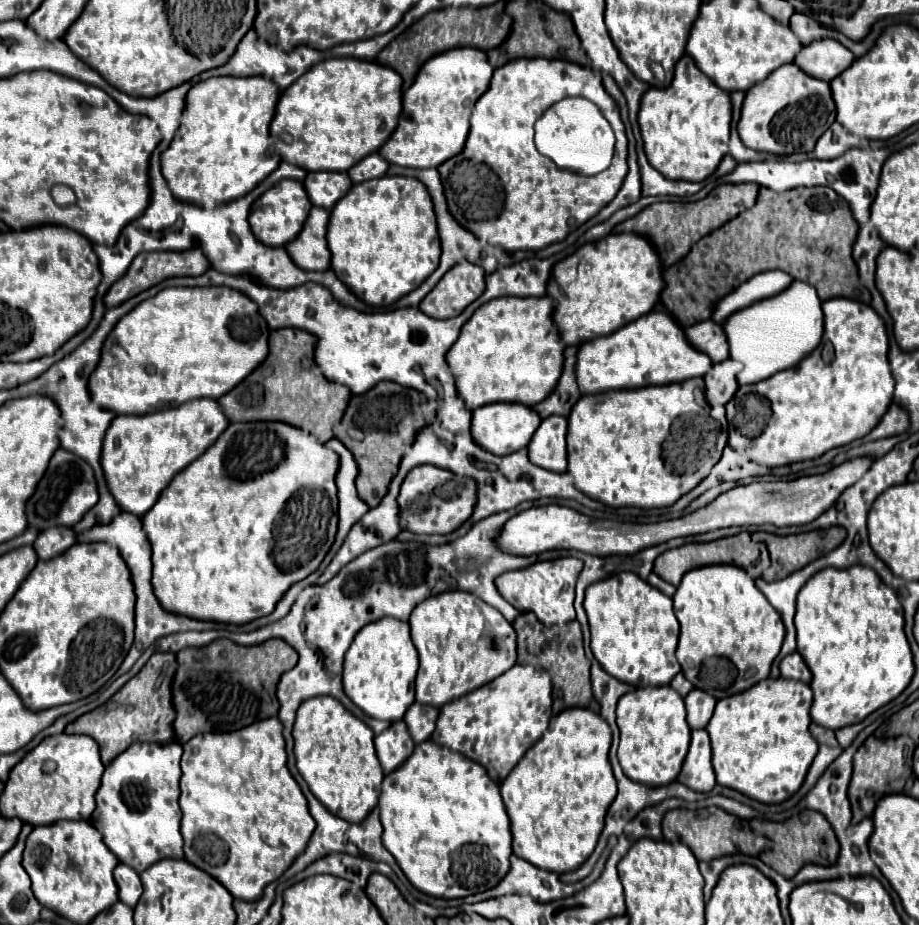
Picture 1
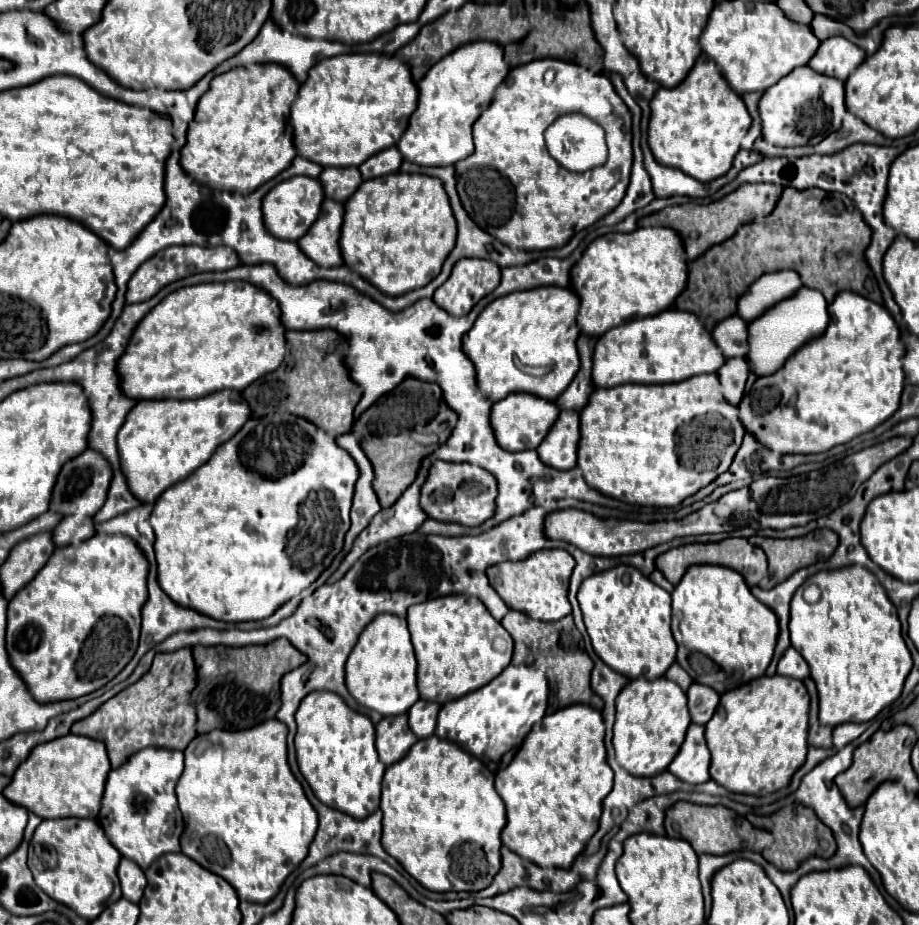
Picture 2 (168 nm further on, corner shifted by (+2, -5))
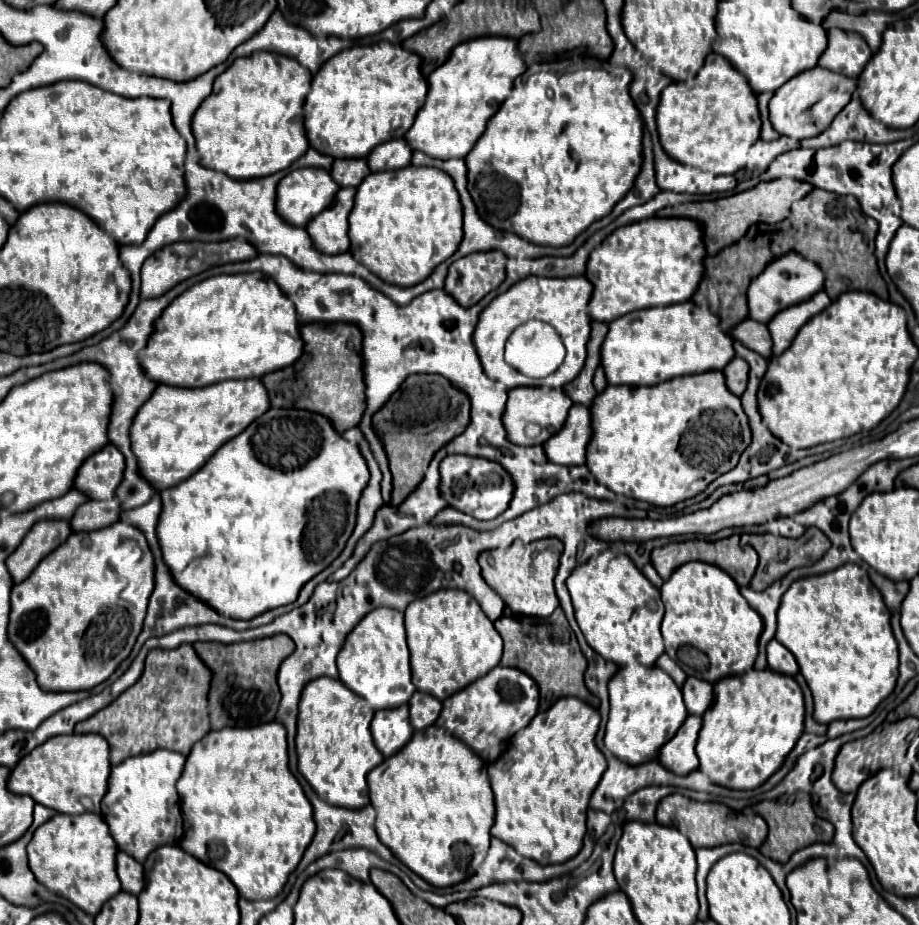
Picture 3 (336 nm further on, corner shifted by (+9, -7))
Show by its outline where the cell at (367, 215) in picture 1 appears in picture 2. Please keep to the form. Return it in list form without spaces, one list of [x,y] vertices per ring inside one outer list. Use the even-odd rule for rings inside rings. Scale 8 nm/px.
[[[387,174],[381,178],[365,180],[355,194],[345,202],[345,216],[341,226],[341,256],[345,266],[373,284],[379,292],[389,296],[401,296],[409,290],[423,288],[439,272],[447,254],[455,246],[457,224],[447,200],[447,194],[437,178],[423,174]]]

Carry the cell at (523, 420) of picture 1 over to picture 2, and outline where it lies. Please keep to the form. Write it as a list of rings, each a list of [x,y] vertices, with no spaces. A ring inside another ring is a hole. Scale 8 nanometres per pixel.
[[[509,394],[501,402],[495,402],[491,408],[491,426],[497,438],[497,444],[507,452],[523,452],[535,450],[545,438],[549,426],[557,420],[559,408],[553,402],[545,402],[543,398],[535,398],[531,394]]]

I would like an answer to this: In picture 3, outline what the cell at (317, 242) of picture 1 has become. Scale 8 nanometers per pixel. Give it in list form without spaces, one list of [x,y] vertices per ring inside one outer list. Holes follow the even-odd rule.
[[[340,188],[332,202],[334,206],[328,206],[306,226],[314,246],[324,254],[340,254],[350,248],[348,216],[354,208],[354,196],[356,188]]]

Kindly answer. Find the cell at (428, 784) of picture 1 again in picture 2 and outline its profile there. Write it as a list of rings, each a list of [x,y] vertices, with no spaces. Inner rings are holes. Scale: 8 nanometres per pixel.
[[[429,736],[411,746],[409,754],[385,770],[381,790],[383,836],[381,844],[427,890],[479,892],[501,870],[501,830],[505,828],[505,804],[493,786],[493,772],[475,756],[453,742]]]

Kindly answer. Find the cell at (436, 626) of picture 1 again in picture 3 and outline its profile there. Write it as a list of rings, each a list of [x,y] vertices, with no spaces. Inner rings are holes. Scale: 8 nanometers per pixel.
[[[438,590],[432,596],[418,598],[406,608],[406,634],[410,648],[412,682],[420,692],[432,694],[438,700],[450,698],[454,692],[466,688],[480,676],[486,676],[494,666],[498,666],[502,656],[502,638],[496,632],[490,618],[484,616],[480,604],[466,590]]]

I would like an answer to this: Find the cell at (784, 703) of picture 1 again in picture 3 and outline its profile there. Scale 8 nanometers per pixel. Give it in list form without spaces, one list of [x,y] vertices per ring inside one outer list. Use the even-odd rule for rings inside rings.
[[[750,668],[750,672],[744,672],[742,676],[728,676],[726,680],[718,680],[718,684],[714,684],[714,700],[708,712],[704,714],[700,738],[696,744],[700,770],[718,786],[734,790],[758,788],[782,766],[784,758],[794,748],[796,740],[802,736],[804,714],[806,706],[802,688],[794,678],[786,674]]]

